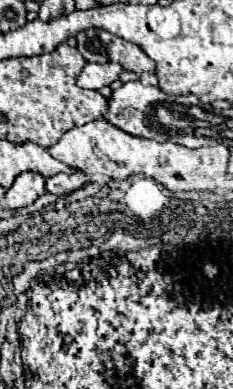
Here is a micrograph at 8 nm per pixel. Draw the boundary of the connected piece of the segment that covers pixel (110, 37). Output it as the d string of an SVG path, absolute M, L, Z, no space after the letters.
M90 28L76 34L76 48L86 62L118 62L136 74L154 72L154 60L134 42L126 42L106 30Z

